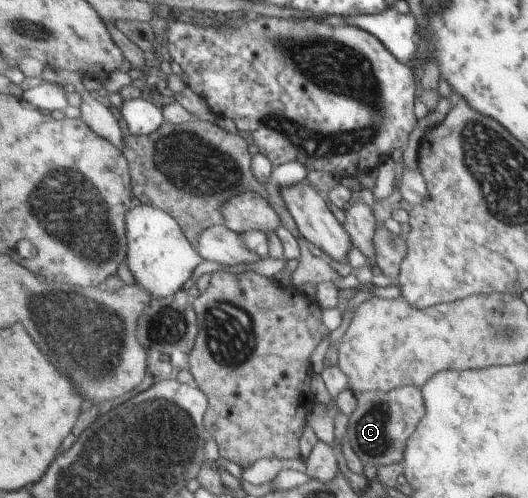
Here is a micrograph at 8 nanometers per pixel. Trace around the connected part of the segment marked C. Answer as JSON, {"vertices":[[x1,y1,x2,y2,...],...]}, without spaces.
{"vertices":[[402,386,392,391,365,391,356,396,357,406,348,416,345,439,363,465,376,467,401,463,407,439,425,414,420,388]]}

